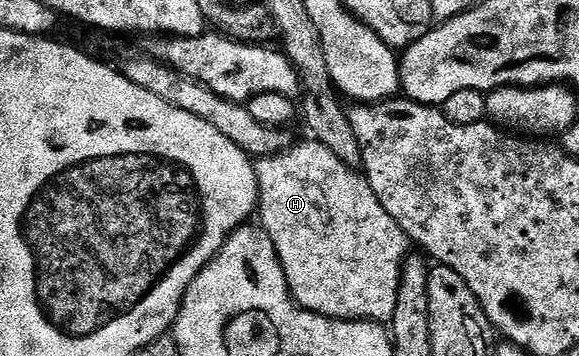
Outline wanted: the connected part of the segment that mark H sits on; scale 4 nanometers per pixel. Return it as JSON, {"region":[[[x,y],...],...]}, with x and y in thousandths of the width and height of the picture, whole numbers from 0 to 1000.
{"region":[[[530,396],[484,435],[454,435],[439,461],[446,511],[446,590],[453,646],[463,654],[480,713],[491,778],[509,851],[527,874],[544,874],[570,896],[629,896],[672,910],[684,879],[694,733],[705,713],[701,657],[670,610],[663,576],[642,542],[630,489],[594,463],[560,407]]]}

